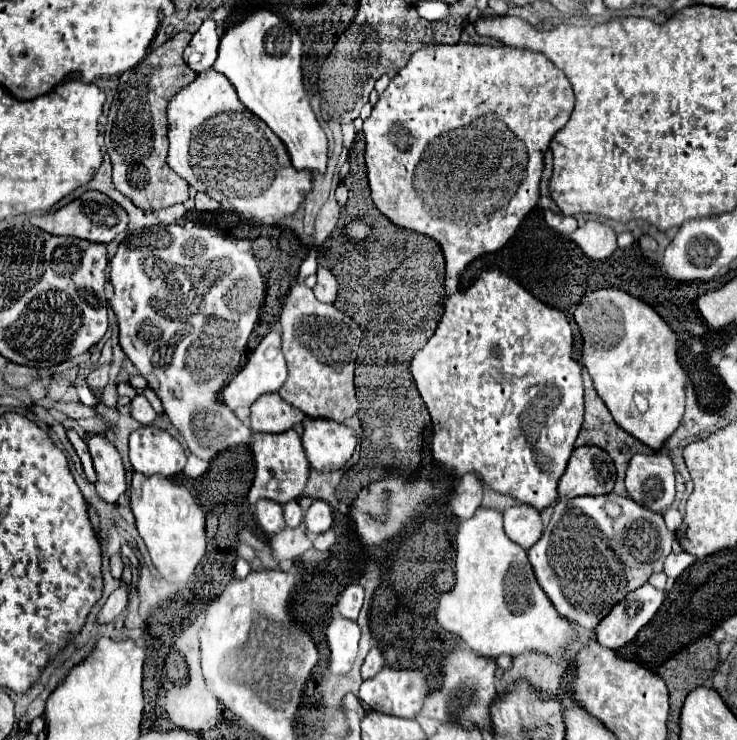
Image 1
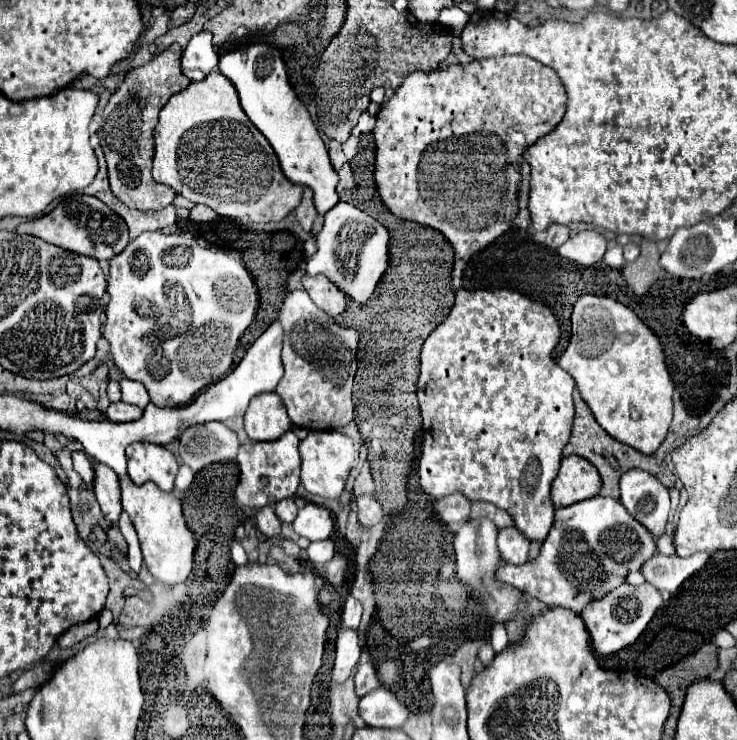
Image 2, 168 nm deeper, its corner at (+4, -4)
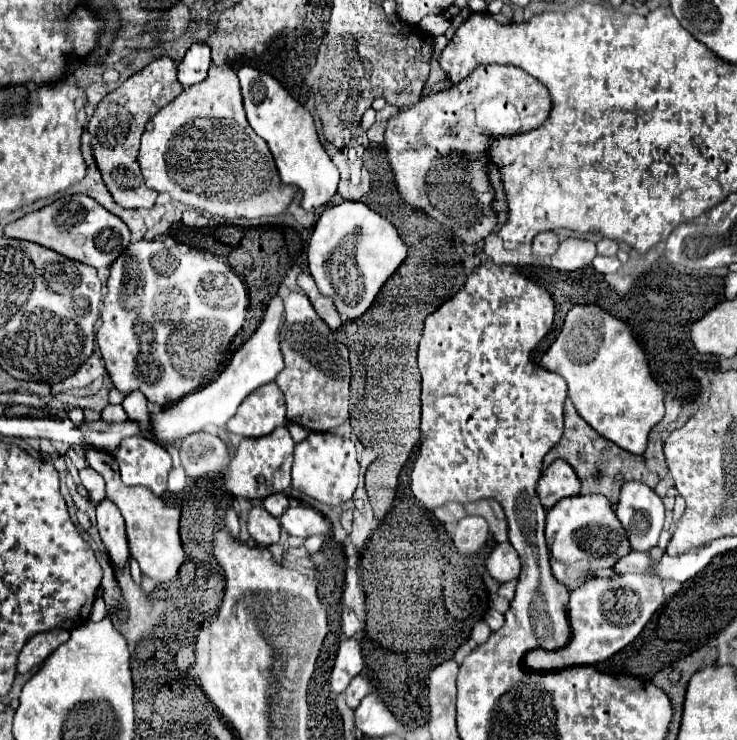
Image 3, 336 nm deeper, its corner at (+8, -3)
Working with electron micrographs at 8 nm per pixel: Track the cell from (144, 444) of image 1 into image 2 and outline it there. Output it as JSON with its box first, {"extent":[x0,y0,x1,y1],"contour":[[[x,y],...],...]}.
{"extent":[126,442,178,492],"contour":[[[134,442],[126,448],[128,476],[134,484],[154,482],[160,490],[172,492],[178,472],[178,460],[164,446],[150,442]]]}

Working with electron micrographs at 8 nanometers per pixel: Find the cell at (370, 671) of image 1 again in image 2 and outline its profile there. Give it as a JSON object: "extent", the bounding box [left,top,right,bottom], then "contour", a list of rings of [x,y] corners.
{"extent":[354,662,380,698],"contour":[[[366,662],[366,664],[360,664],[356,674],[354,674],[354,682],[356,682],[356,694],[362,698],[364,694],[368,694],[370,690],[378,688],[380,686],[380,680],[376,676],[376,668],[372,662]]]}

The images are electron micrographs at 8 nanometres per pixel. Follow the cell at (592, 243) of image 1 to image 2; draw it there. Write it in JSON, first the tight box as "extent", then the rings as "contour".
{"extent":[558,230,608,267],"contour":[[[586,230],[586,232],[578,232],[574,236],[570,236],[558,250],[558,254],[566,260],[582,264],[584,267],[592,266],[596,262],[602,260],[604,252],[608,248],[608,242],[604,236],[600,236],[598,232]]]}

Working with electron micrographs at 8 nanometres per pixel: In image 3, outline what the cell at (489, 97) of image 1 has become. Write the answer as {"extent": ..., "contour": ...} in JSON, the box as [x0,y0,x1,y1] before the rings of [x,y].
{"extent":[384,65,552,245],"contour":[[[478,65],[466,79],[442,91],[422,95],[416,105],[408,105],[386,123],[384,145],[388,163],[394,173],[394,183],[400,199],[412,209],[424,211],[428,217],[442,223],[464,243],[474,245],[496,227],[496,211],[492,207],[494,187],[488,179],[486,153],[488,145],[500,137],[520,135],[544,125],[552,109],[550,91],[532,75],[516,65]]]}

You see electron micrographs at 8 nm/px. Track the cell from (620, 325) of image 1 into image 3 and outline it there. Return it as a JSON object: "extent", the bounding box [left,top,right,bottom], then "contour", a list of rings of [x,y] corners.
{"extent":[540,303,664,455],"contour":[[[592,303],[574,305],[540,365],[566,379],[576,411],[594,431],[634,455],[646,451],[650,429],[664,417],[664,391],[654,381],[648,359],[624,321]]]}

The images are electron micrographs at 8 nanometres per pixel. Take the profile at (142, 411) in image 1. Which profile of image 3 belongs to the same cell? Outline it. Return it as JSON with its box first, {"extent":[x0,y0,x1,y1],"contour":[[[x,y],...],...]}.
{"extent":[102,405,128,423],"contour":[[[108,405],[108,407],[104,407],[104,411],[102,411],[102,419],[108,421],[108,423],[120,423],[120,421],[126,421],[128,415],[126,415],[126,411],[122,409],[122,405]]]}

